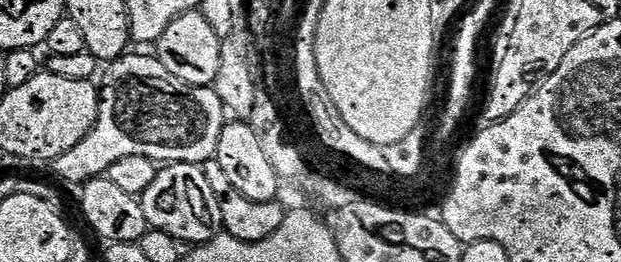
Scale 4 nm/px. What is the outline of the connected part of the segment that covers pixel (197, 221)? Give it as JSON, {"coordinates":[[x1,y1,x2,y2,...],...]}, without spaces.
{"coordinates":[[169,163,161,166,156,172,154,181,144,190,144,194,139,196,139,201,146,213,149,228,162,233,170,233,170,237,179,239,181,244,203,245,221,234,224,225,222,209,214,189,210,189,210,181,206,181,203,166,195,163]]}

